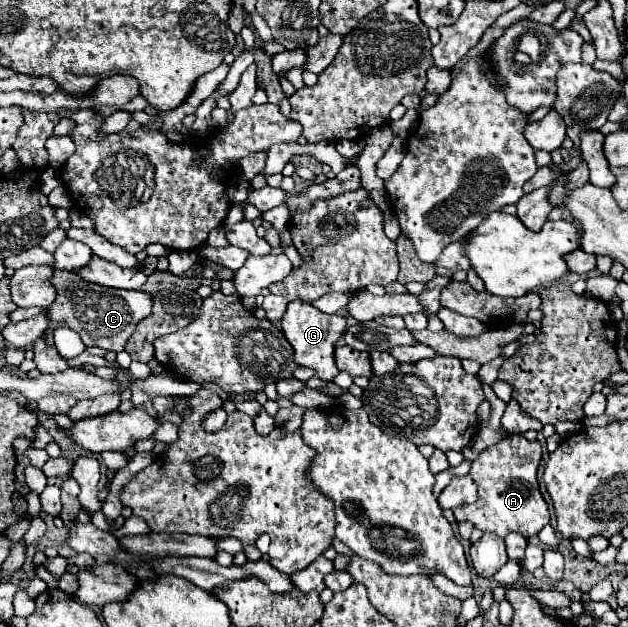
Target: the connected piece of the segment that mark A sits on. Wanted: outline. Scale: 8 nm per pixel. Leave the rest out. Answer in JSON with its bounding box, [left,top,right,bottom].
[455,434,549,538]

